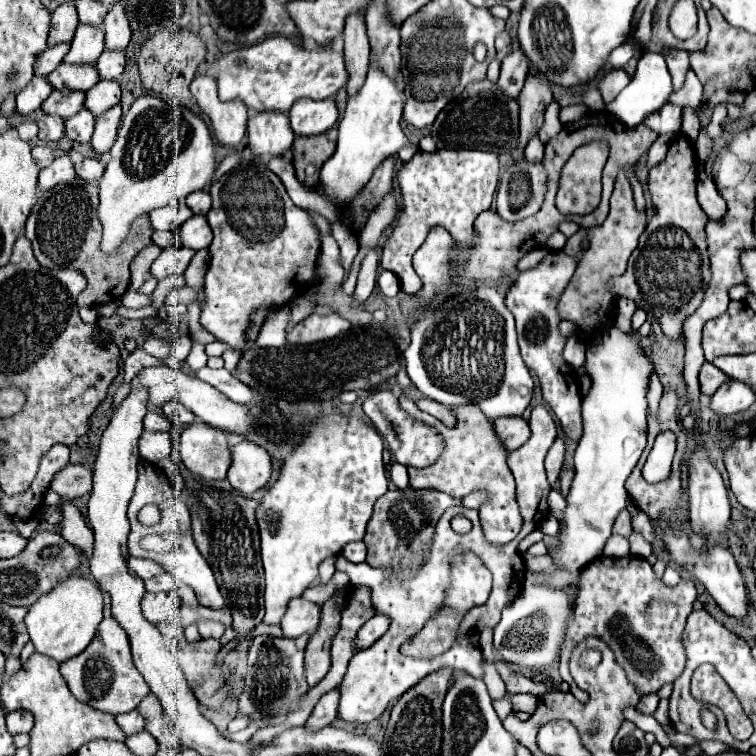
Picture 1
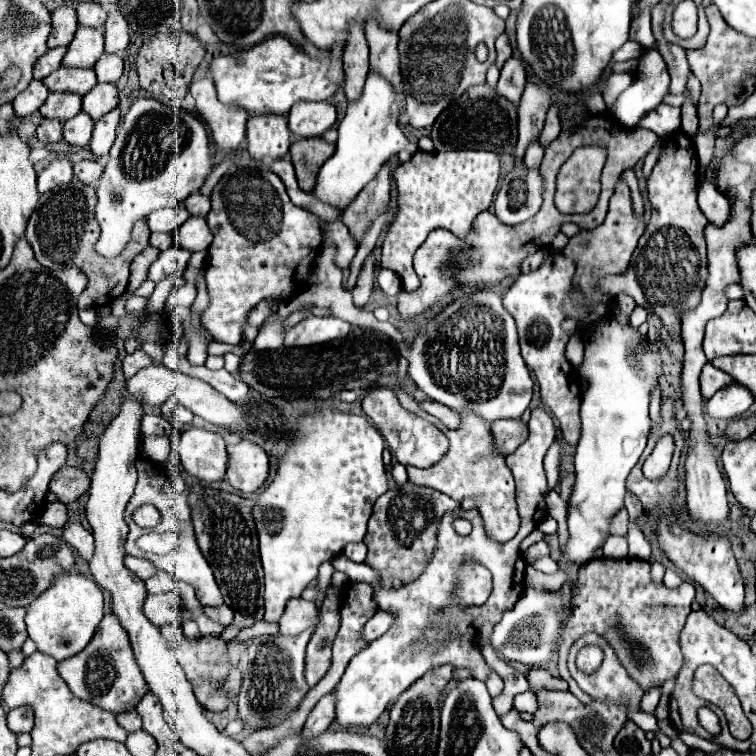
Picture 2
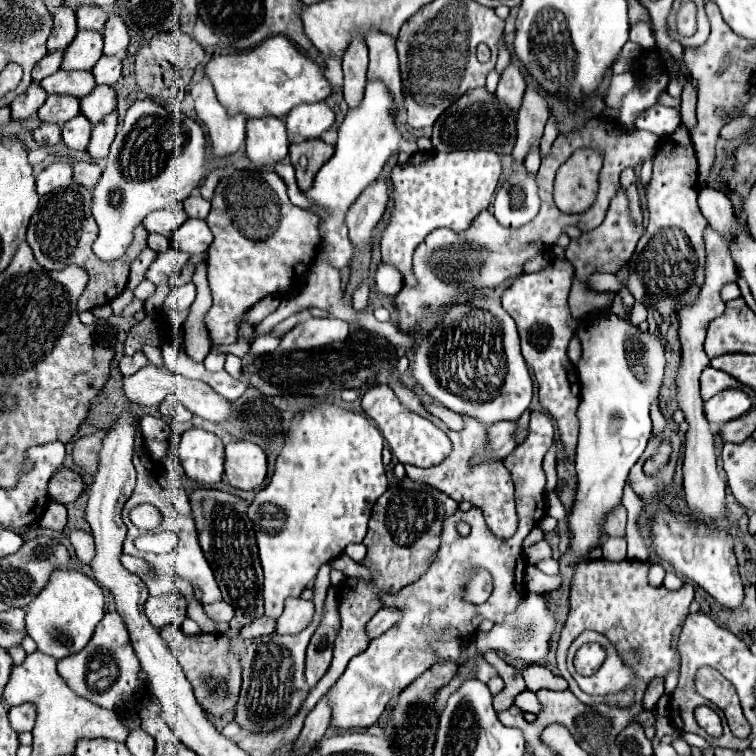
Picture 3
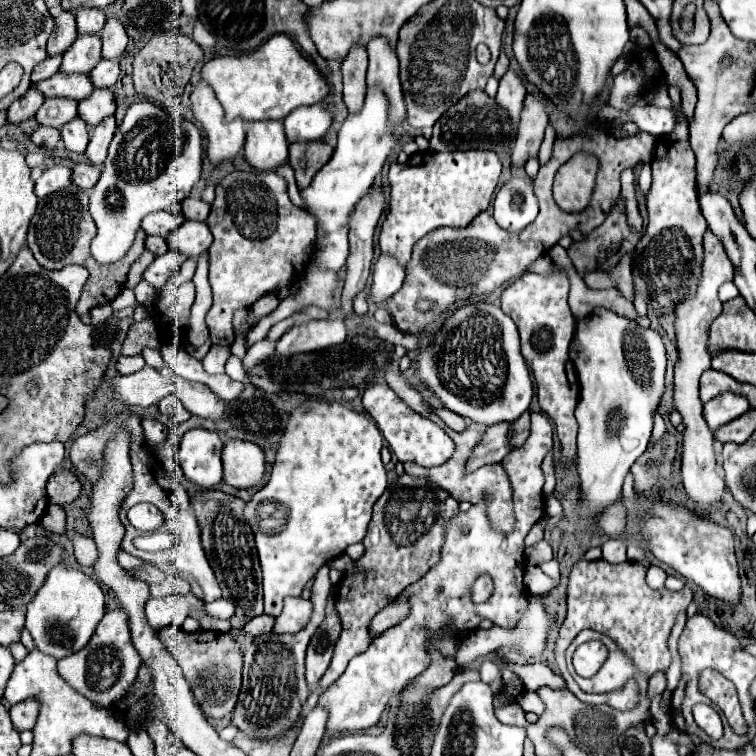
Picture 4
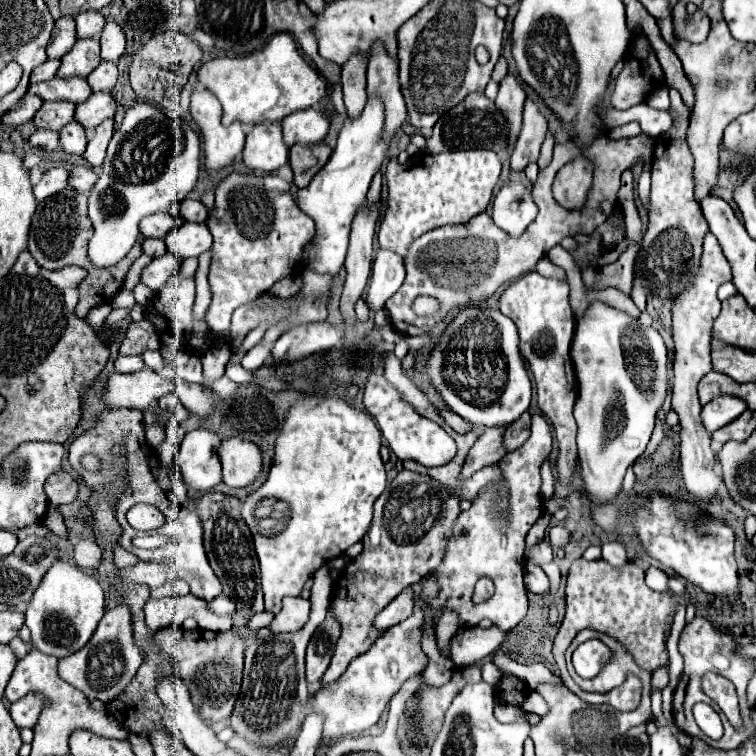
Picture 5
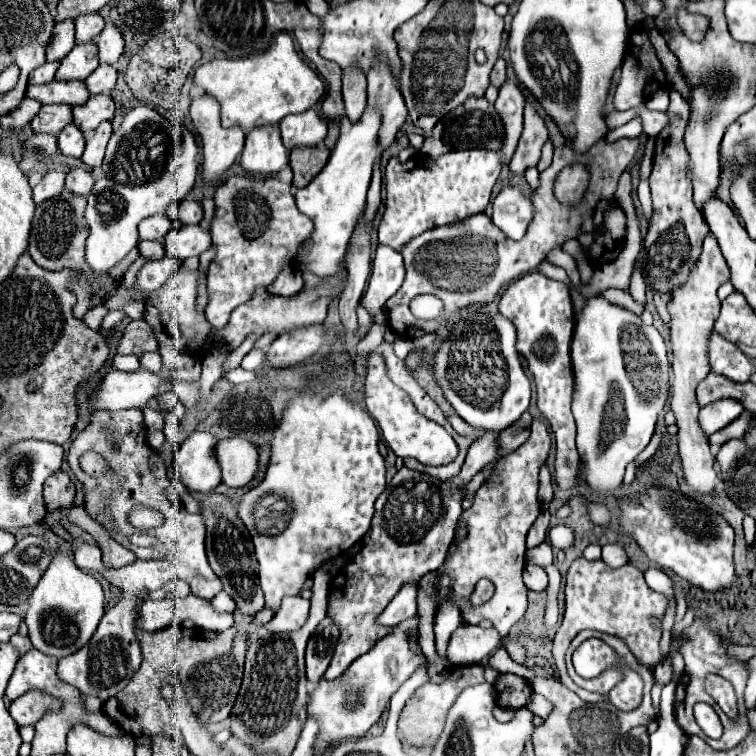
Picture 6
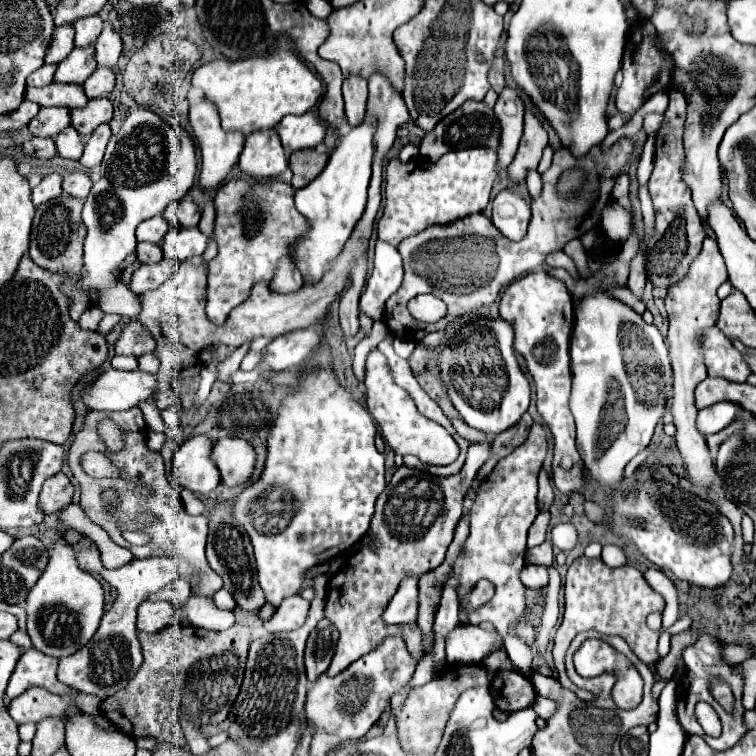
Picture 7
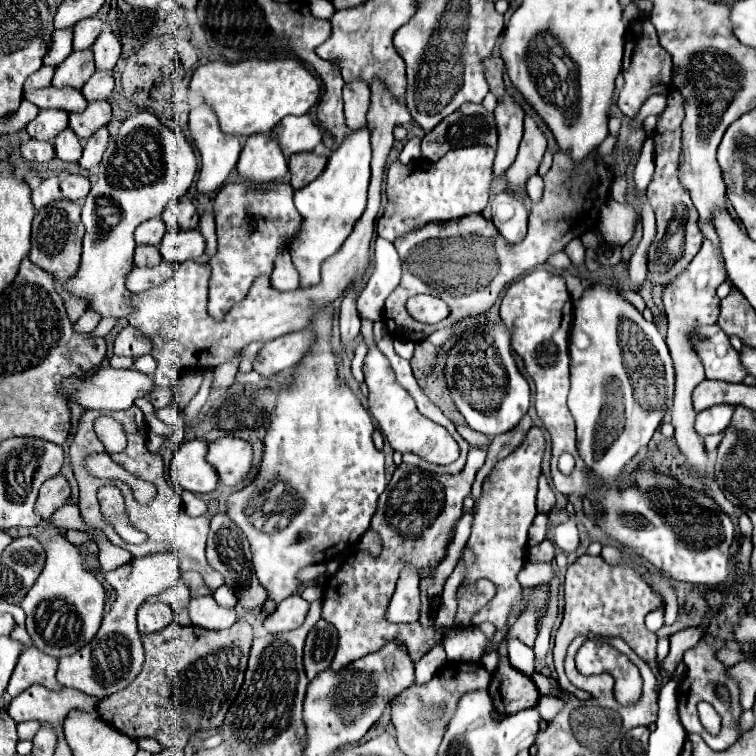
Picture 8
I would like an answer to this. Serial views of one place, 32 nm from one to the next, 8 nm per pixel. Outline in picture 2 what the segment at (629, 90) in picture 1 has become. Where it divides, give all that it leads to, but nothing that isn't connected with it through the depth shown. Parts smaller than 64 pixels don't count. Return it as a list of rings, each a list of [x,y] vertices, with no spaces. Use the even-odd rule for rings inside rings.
[[[648,50],[638,64],[632,88],[622,92],[610,110],[624,126],[634,128],[646,112],[662,104],[662,98],[668,94],[668,86],[670,74],[666,72],[664,58],[658,50]]]

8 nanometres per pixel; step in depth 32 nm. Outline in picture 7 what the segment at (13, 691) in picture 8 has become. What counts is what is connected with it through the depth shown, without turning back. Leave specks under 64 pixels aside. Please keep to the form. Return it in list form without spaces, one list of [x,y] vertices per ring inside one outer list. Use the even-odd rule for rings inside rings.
[[[36,648],[24,650],[10,676],[6,694],[10,698],[16,698],[32,686],[42,686],[52,694],[66,694],[70,688],[64,686],[62,682],[58,682],[56,666],[58,666],[58,660],[48,654],[42,654],[40,650],[36,650]]]

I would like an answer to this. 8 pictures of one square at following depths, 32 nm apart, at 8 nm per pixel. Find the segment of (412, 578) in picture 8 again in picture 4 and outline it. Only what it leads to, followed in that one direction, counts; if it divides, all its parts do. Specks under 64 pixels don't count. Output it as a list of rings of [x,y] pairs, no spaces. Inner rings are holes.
[[[400,594],[400,598],[396,598],[394,602],[390,602],[384,610],[380,610],[374,620],[370,622],[370,630],[374,634],[382,634],[384,630],[400,624],[400,620],[404,620],[404,616],[408,616],[410,612],[410,604],[408,598],[404,594]]]

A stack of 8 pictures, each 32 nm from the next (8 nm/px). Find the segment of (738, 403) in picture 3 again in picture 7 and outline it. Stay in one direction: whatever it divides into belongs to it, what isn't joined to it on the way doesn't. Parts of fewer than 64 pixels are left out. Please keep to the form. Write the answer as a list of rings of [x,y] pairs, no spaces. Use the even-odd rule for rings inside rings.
[[[718,402],[714,406],[708,406],[704,410],[698,412],[698,420],[696,420],[696,428],[708,436],[708,434],[716,434],[720,430],[724,430],[736,416],[740,406],[732,404],[732,402]]]

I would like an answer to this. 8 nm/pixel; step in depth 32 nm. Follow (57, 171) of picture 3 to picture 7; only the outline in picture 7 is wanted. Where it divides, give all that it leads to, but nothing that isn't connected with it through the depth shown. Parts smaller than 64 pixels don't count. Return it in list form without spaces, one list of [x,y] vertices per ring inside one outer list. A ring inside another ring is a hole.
[[[52,172],[44,176],[44,180],[32,190],[32,202],[34,206],[40,206],[52,198],[58,198],[60,194],[62,194],[62,176],[58,172]]]

